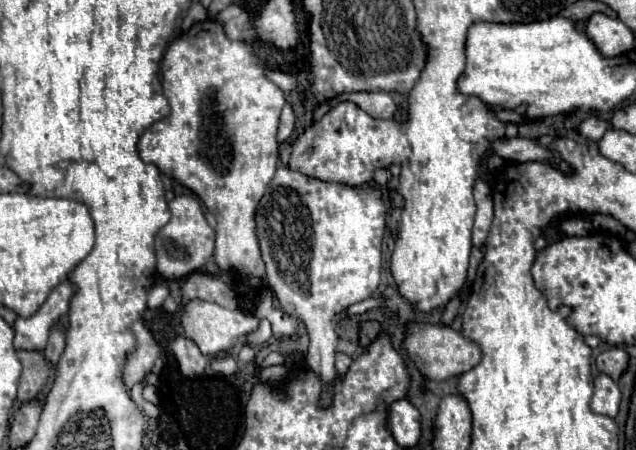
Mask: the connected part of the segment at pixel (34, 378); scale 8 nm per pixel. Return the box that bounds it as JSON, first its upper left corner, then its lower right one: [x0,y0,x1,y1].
[17,350,51,402]

